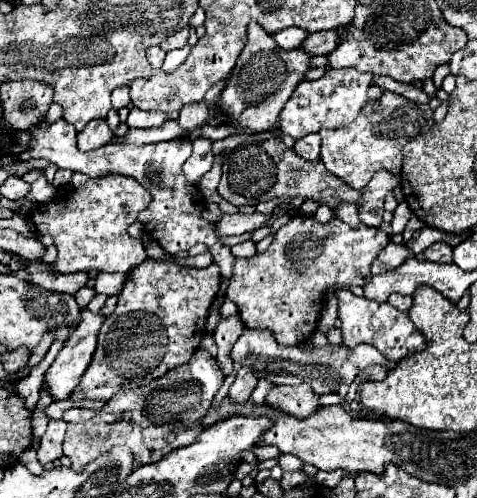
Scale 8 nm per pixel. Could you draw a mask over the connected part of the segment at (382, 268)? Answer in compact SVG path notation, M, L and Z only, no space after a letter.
M390 242L390 244L382 250L382 254L378 254L376 262L372 264L372 274L380 274L380 272L386 272L386 270L394 270L394 268L398 268L408 256L414 256L414 254L412 254L406 246Z

